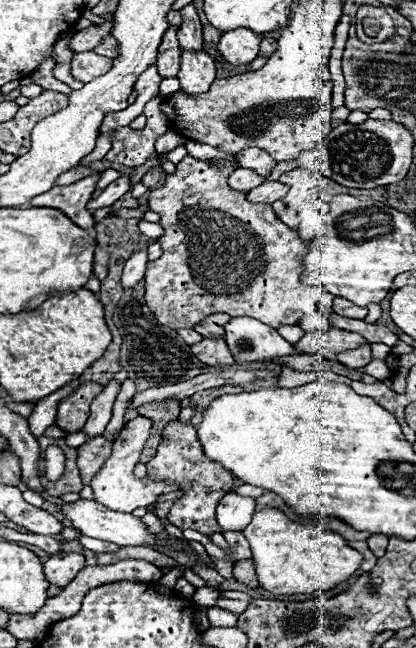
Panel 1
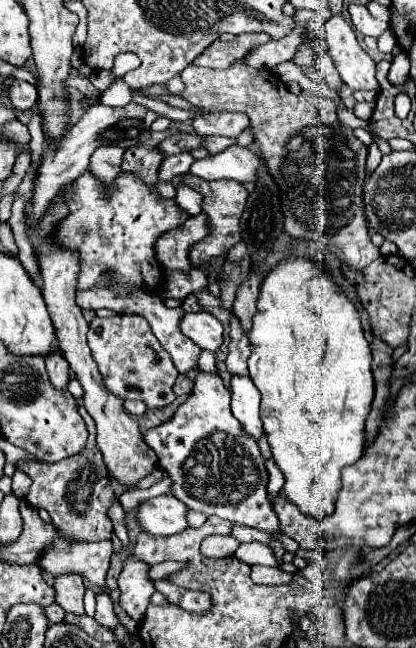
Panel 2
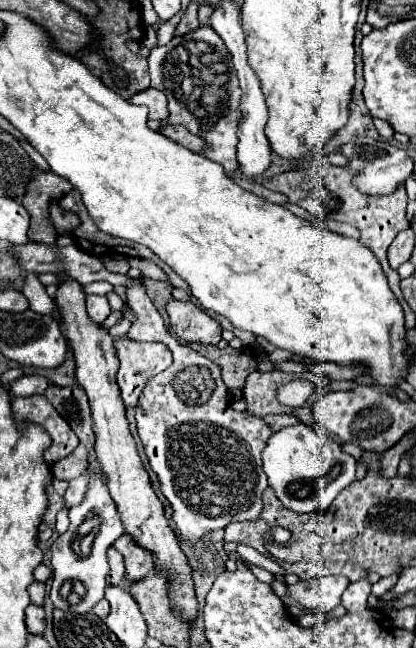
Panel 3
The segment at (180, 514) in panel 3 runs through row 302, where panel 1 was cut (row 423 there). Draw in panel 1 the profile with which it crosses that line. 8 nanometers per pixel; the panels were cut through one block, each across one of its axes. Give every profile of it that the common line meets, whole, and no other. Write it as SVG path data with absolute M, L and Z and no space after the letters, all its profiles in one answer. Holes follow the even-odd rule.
M138 416L134 420L130 420L124 430L114 438L112 444L112 456L110 460L104 464L104 468L92 478L92 490L96 496L96 502L104 504L106 508L112 508L116 512L132 512L140 506L150 506L156 504L158 496L162 494L170 494L178 490L176 482L156 482L152 478L136 478L134 476L134 466L140 464L140 452L144 448L144 440L150 436L150 428L152 428L152 420Z

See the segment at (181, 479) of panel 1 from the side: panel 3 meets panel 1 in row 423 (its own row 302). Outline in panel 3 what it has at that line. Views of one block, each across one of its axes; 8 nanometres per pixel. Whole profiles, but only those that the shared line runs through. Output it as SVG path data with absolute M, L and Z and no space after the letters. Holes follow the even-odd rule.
M168 302L168 316L178 338L198 344L218 344L222 338L222 326L198 310L192 302Z

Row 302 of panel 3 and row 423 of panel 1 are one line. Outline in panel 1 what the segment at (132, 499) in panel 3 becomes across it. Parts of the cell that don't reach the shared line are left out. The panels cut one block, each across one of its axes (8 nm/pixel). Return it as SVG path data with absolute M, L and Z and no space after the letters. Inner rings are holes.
M84 382L72 396L68 396L66 400L60 402L58 406L58 414L56 414L56 424L64 430L64 432L80 432L86 424L88 412L90 412L90 404L92 400L102 392L100 384L92 384L92 382Z

